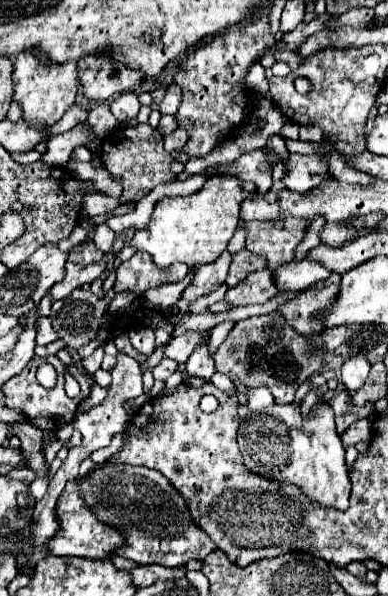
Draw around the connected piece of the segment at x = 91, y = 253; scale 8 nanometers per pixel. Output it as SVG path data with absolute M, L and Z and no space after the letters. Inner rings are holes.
M83 241L83 247L81 247L81 263L83 265L87 261L99 261L101 257L103 257L103 251L99 251L93 241Z

